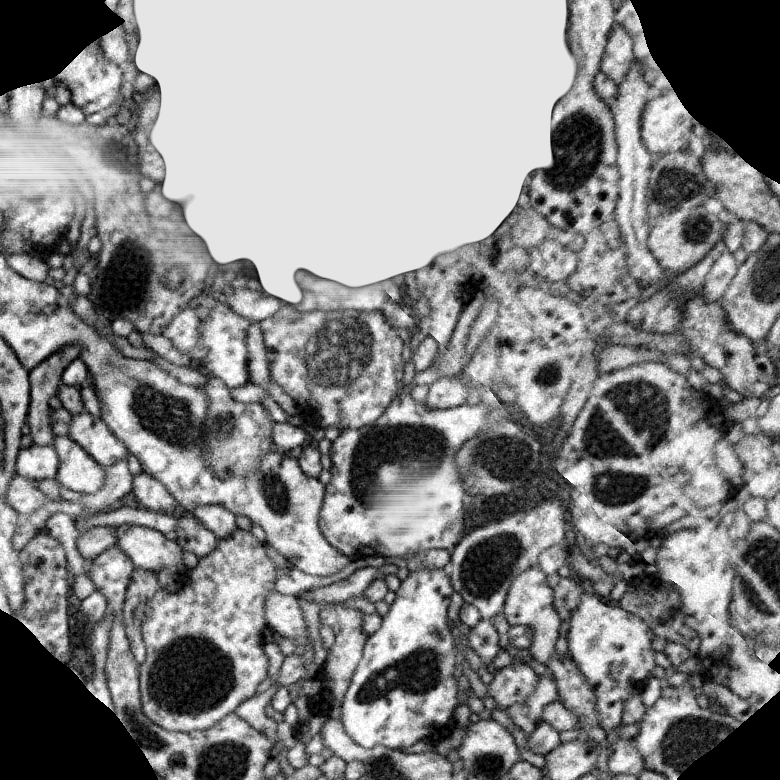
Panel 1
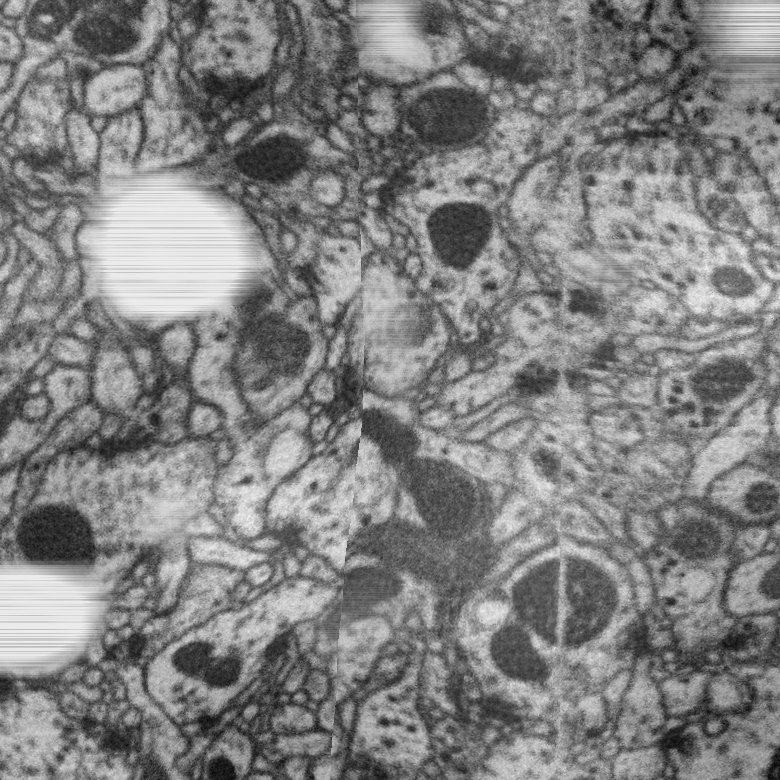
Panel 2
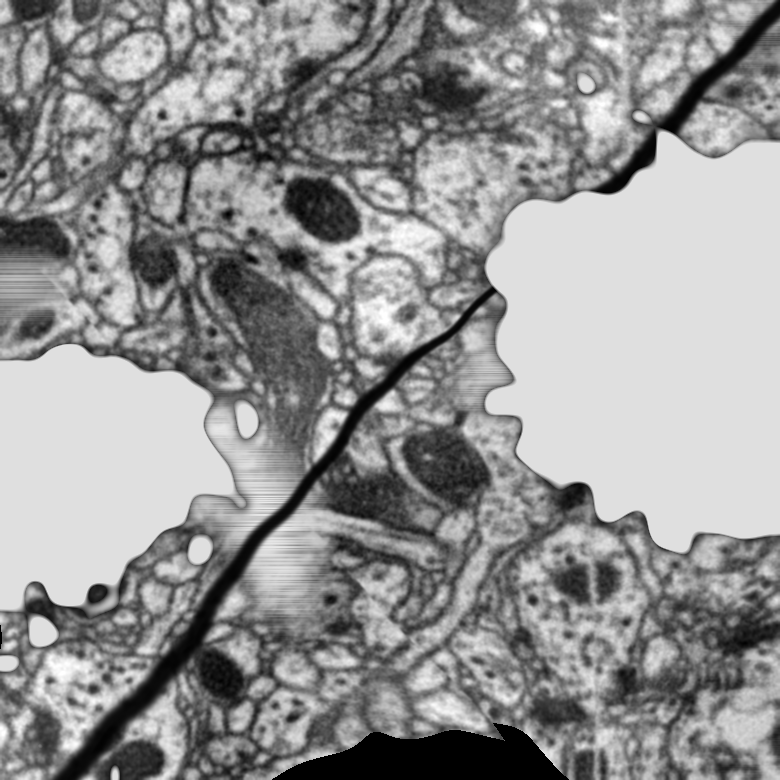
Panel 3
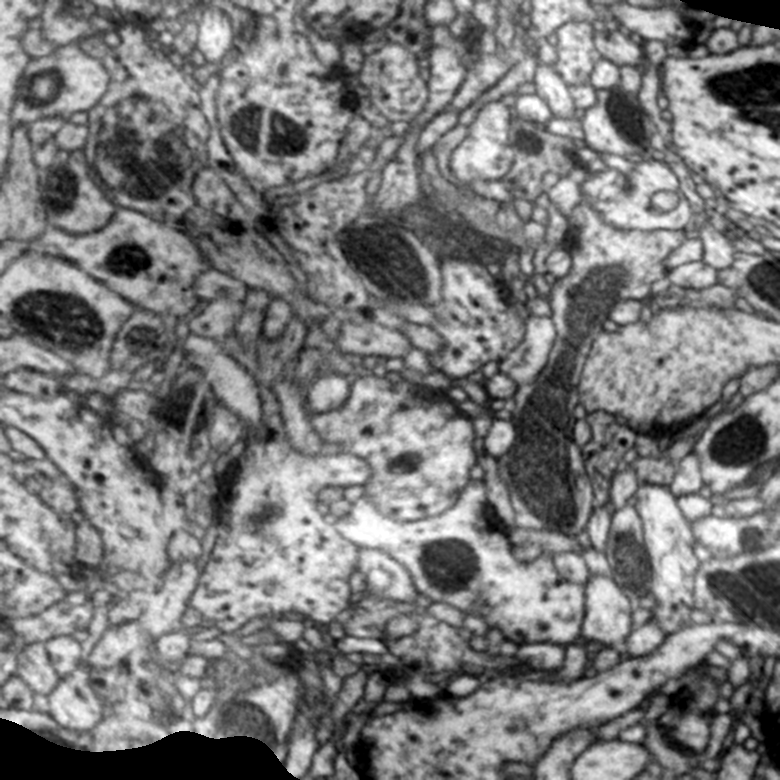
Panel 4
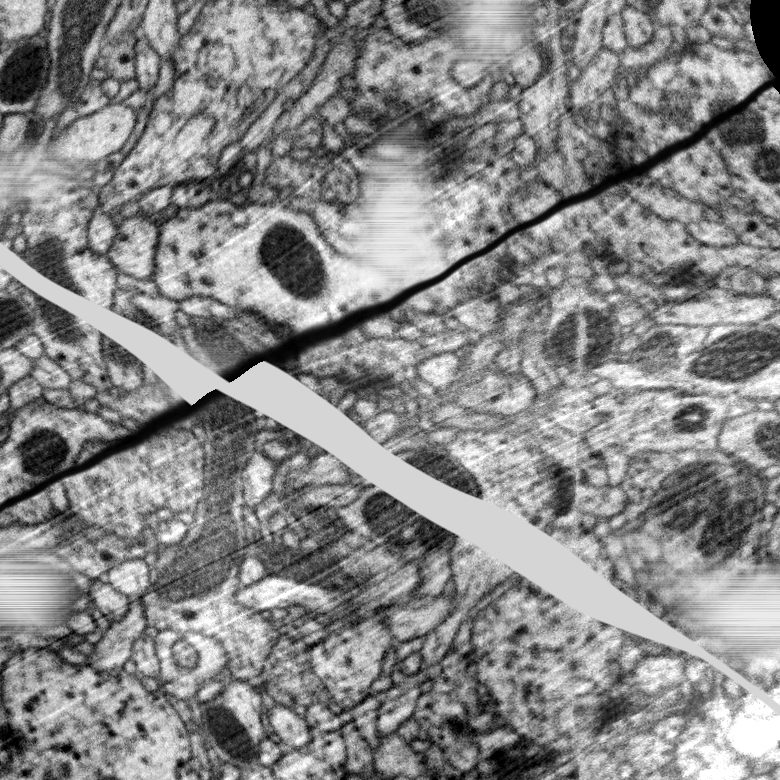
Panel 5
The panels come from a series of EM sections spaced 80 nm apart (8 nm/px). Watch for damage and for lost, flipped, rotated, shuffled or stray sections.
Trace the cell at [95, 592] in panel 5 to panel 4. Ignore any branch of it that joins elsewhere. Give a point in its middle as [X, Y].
[719, 252]

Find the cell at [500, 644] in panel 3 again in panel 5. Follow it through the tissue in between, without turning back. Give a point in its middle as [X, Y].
[441, 716]

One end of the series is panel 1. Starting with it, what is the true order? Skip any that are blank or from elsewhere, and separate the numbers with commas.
1, 2, 4, 3, 5

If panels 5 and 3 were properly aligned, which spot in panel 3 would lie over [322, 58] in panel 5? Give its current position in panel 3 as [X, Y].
[377, 38]

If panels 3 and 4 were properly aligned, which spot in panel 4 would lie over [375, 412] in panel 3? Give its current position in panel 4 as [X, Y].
[455, 333]

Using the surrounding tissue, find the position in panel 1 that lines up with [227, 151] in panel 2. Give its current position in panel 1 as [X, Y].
[81, 305]

